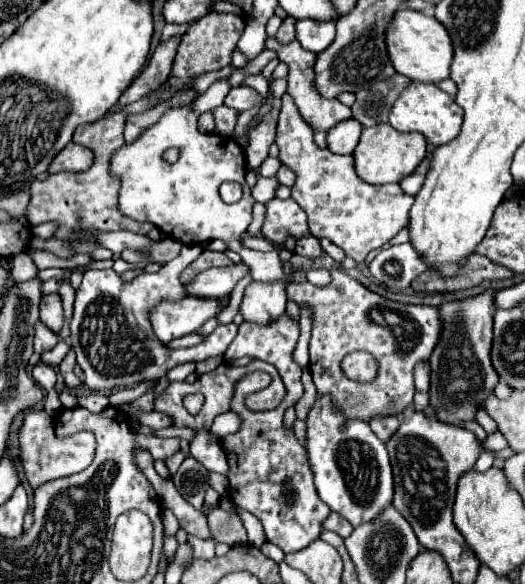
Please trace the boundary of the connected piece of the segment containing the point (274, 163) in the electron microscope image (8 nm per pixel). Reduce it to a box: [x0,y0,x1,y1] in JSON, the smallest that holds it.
[259,157,281,177]

